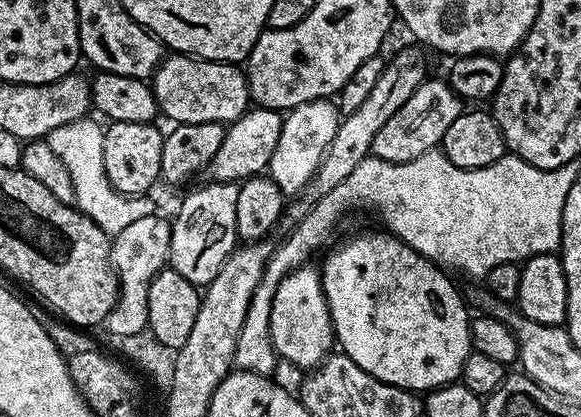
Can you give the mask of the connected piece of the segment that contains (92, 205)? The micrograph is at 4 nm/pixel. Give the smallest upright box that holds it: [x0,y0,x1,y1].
[44,116,156,236]

